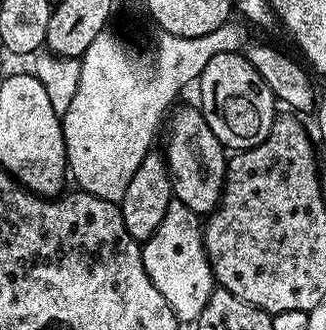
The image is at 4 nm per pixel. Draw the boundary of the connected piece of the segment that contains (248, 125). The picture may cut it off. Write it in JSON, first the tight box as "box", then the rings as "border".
{"box":[197,51,276,152],"border":[[[229,51],[228,53],[216,53],[208,65],[204,65],[201,79],[197,80],[198,95],[202,98],[200,108],[202,115],[207,119],[208,127],[212,133],[222,142],[224,148],[231,152],[246,151],[249,147],[260,145],[268,137],[276,118],[276,100],[272,89],[264,85],[264,77],[252,69],[252,65],[246,59],[245,54],[238,51]]]}

